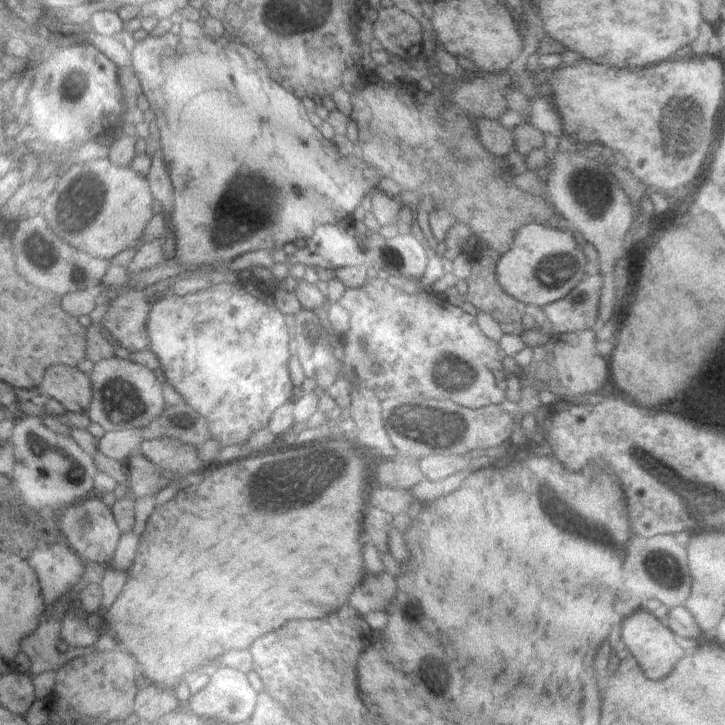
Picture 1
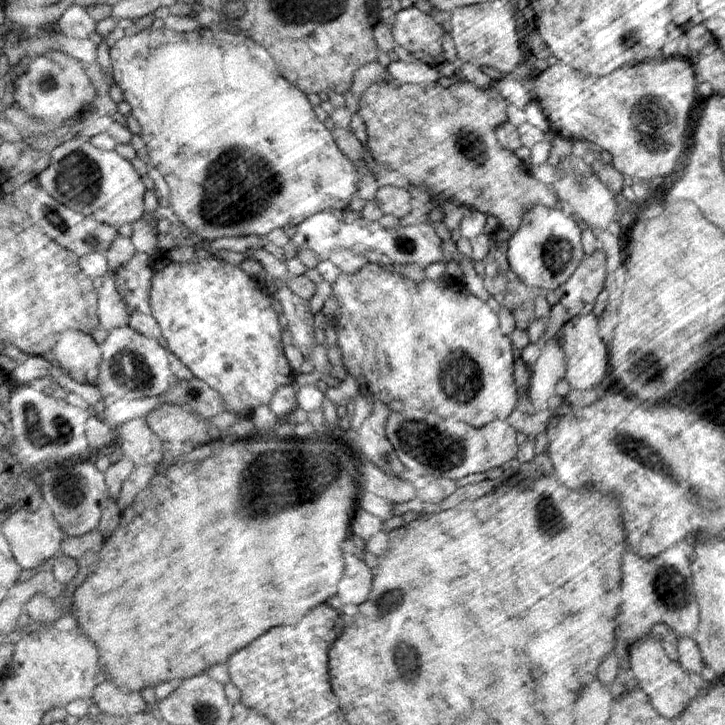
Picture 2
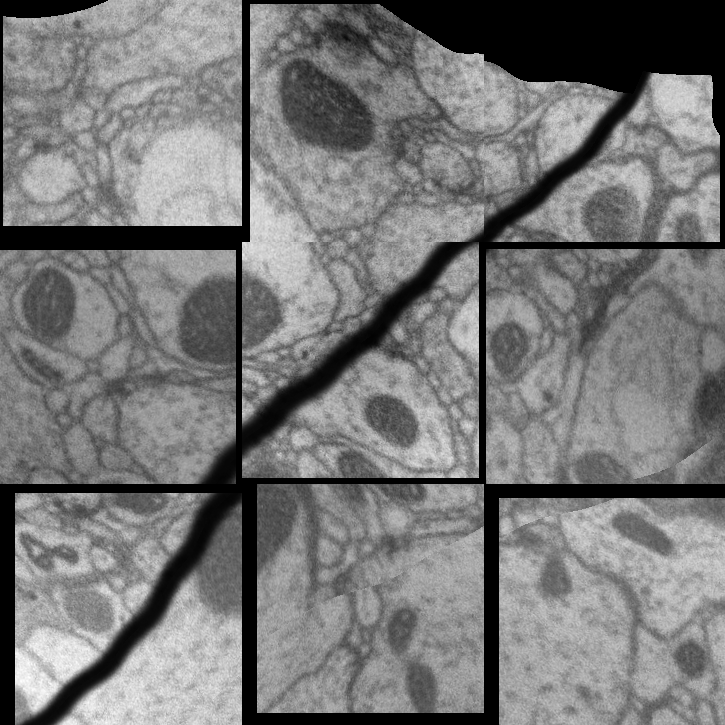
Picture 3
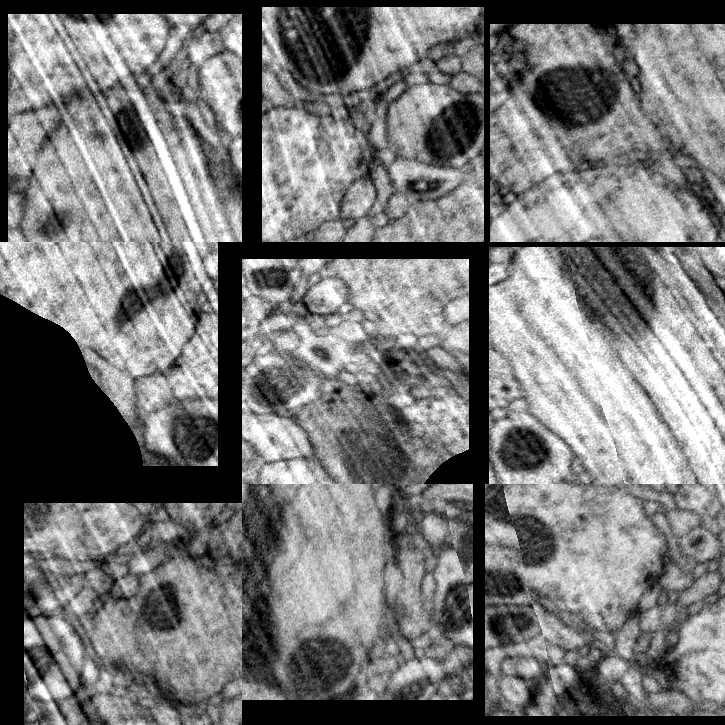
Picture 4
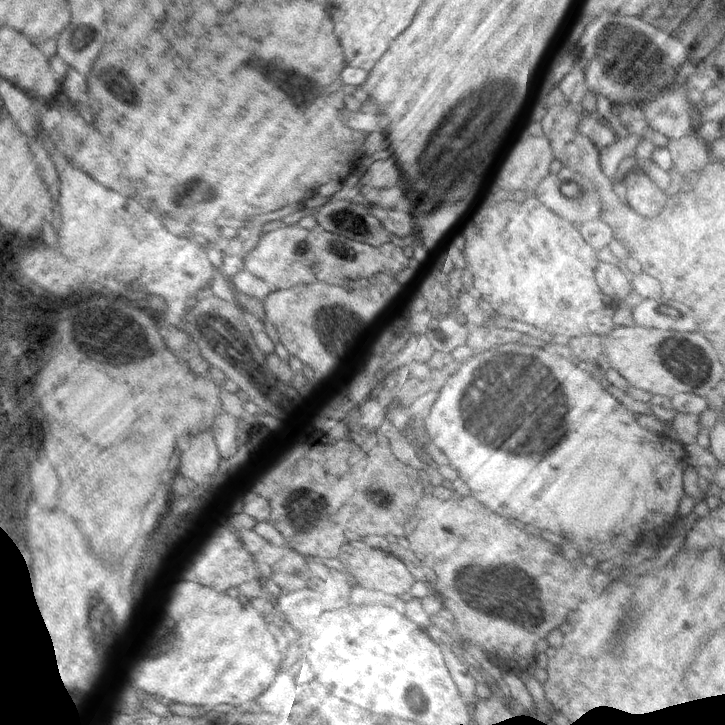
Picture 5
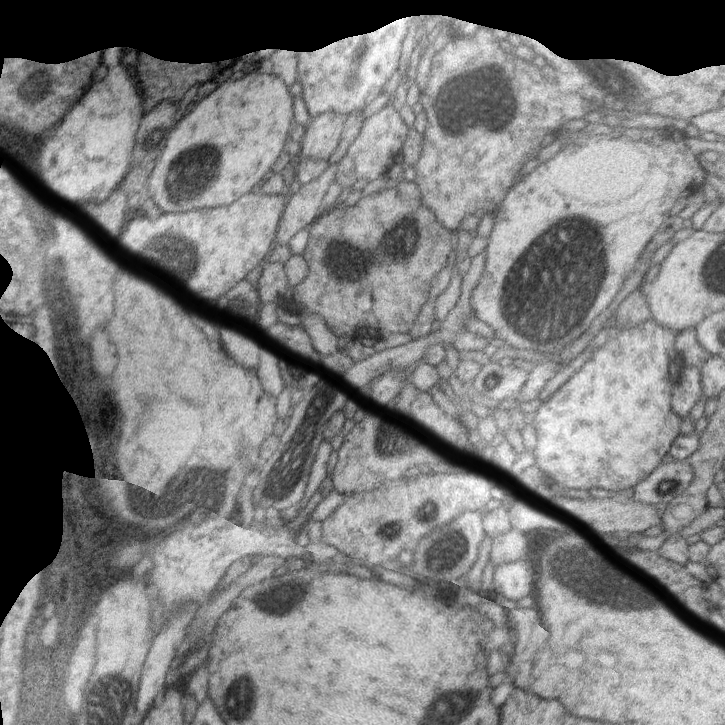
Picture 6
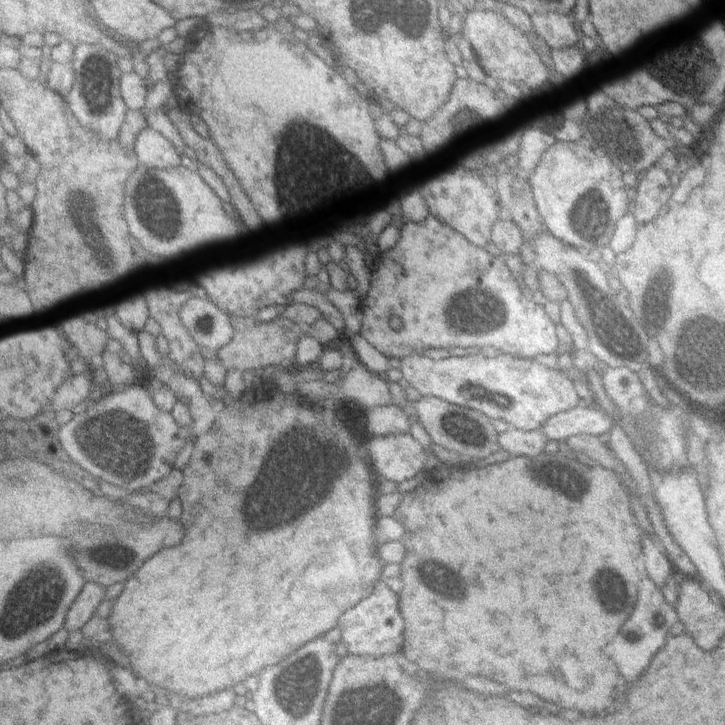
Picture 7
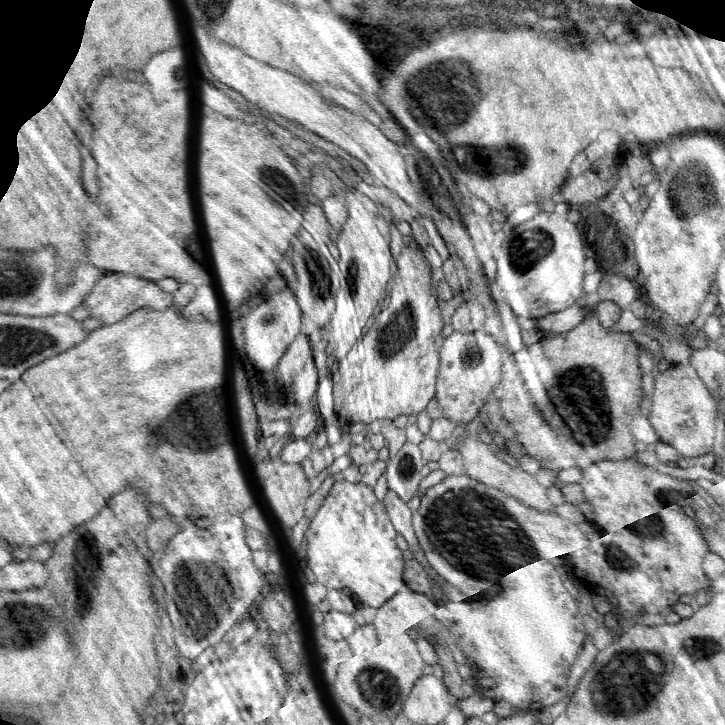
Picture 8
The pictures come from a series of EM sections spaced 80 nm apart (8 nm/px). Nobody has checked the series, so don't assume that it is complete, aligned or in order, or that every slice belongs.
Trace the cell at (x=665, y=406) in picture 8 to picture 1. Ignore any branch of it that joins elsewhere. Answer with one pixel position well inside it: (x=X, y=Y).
(x=399, y=34)

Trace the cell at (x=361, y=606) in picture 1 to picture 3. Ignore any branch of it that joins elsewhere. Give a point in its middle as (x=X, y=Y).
(x=368, y=608)

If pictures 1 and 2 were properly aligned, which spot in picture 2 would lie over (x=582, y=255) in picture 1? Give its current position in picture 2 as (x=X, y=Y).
(x=580, y=237)

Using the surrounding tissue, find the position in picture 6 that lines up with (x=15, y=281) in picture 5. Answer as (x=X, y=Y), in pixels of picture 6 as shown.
(x=92, y=554)

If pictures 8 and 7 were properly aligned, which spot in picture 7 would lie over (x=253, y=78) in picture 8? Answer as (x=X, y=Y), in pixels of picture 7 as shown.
(x=684, y=509)

